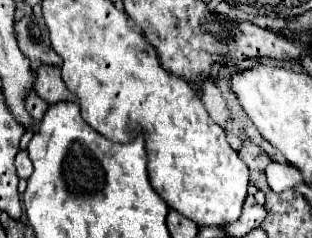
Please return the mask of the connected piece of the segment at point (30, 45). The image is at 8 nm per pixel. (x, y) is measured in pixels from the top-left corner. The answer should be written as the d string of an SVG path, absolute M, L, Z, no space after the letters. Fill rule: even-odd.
M24 16L20 22L16 22L16 36L18 36L18 46L28 56L32 74L36 76L38 66L42 64L62 64L62 58L52 50L50 38L48 38L48 28L42 18L36 16Z

